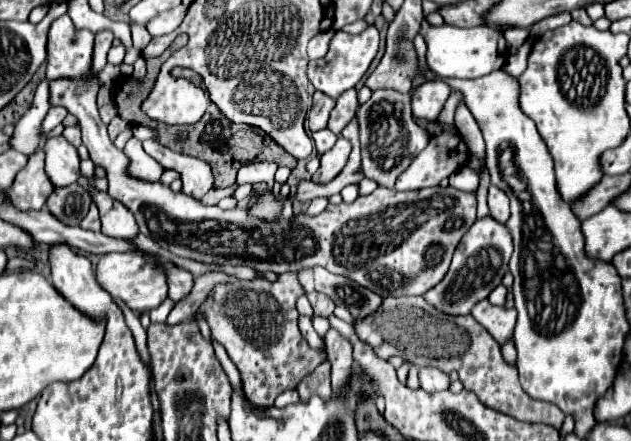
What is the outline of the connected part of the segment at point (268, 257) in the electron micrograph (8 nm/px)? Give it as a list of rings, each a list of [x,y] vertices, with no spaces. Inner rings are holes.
[[[69,79],[51,81],[51,105],[65,107],[71,115],[77,117],[77,123],[83,131],[83,145],[89,149],[91,161],[105,169],[105,177],[109,183],[107,193],[121,201],[135,217],[141,233],[157,241],[163,249],[179,257],[187,257],[205,265],[245,265],[255,271],[273,271],[277,275],[285,271],[299,271],[301,267],[321,265],[331,273],[347,275],[355,283],[375,291],[377,295],[423,295],[431,287],[435,287],[449,269],[451,255],[459,245],[459,239],[469,231],[475,223],[477,211],[477,193],[475,191],[459,191],[455,187],[429,187],[419,191],[397,191],[387,187],[377,187],[371,195],[357,197],[353,203],[327,205],[327,209],[315,217],[299,213],[289,223],[279,217],[273,221],[265,221],[249,213],[249,207],[235,207],[231,211],[223,211],[219,207],[207,207],[199,199],[193,199],[183,193],[173,193],[161,181],[143,181],[127,173],[129,157],[117,149],[109,135],[107,125],[103,125],[97,111],[97,91],[99,85],[95,79],[91,83],[71,83]]]

